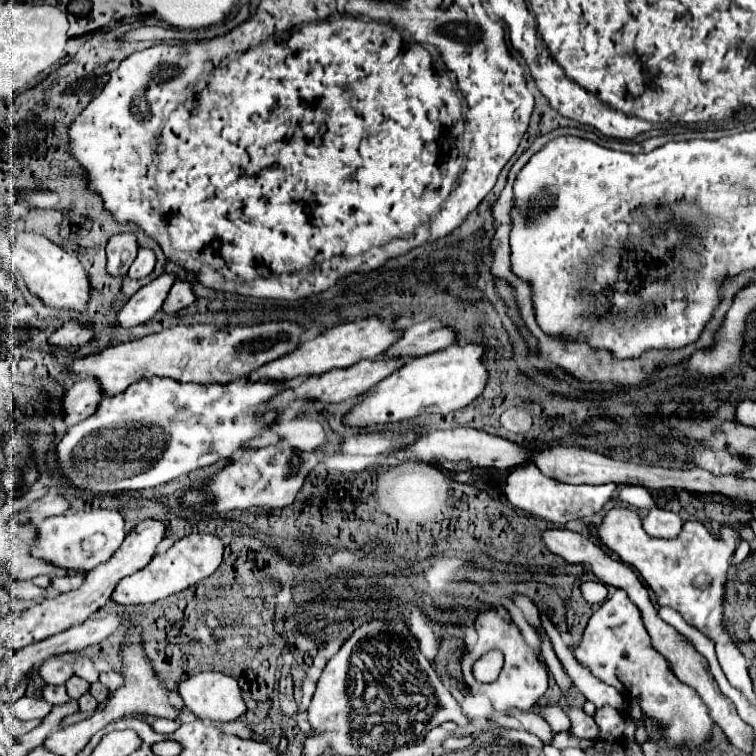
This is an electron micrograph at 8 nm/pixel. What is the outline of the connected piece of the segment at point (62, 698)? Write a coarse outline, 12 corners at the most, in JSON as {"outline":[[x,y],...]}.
{"outline":[[46,685],[42,695],[52,705],[72,701],[62,685]]}

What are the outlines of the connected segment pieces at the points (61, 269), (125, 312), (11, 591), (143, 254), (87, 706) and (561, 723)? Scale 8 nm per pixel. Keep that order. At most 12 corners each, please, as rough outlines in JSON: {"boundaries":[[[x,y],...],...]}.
{"boundaries":[[[14,233],[2,257],[46,305],[86,309],[86,271],[46,237]],[[174,273],[144,285],[118,313],[122,327],[152,319],[164,305]],[[6,581],[14,599],[44,599],[44,589],[30,581]],[[148,247],[138,249],[128,277],[142,279],[152,273],[156,255]],[[90,691],[80,697],[80,713],[68,717],[64,725],[90,717],[96,711],[96,699]],[[535,704],[533,709],[553,732],[570,729],[569,717],[557,704]]]}

